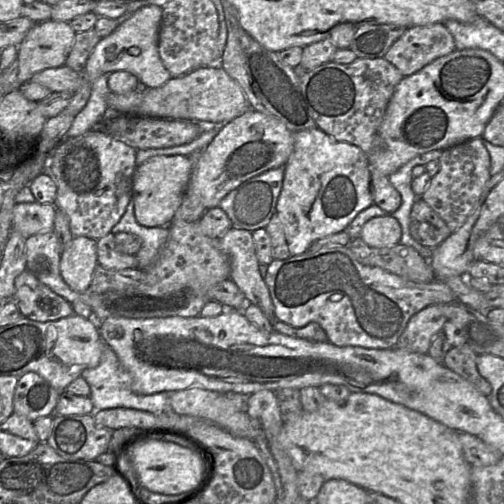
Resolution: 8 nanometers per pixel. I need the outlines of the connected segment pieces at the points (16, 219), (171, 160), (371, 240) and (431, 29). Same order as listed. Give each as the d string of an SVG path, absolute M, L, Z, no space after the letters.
M16 203L13 208L12 230L26 239L53 230L56 210L54 204Z
M184 155L154 156L137 166L132 198L137 222L145 227L168 226L182 203L191 173L191 158Z
M392 215L376 216L362 227L361 238L370 247L392 247L400 243L402 229Z
M443 23L408 27L387 50L384 58L406 77L456 49L454 38Z

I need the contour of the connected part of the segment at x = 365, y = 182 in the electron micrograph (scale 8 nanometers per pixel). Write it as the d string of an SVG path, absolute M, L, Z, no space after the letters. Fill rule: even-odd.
M318 127L293 132L293 149L286 165L284 166L283 185L277 200L275 210L275 213L279 216L283 224L286 241L288 243L291 256L304 253L309 249L311 244L313 244L318 239L344 231L358 213L368 208L372 204L373 196L371 191L371 168L368 163L367 155L359 147L347 142L337 141Z

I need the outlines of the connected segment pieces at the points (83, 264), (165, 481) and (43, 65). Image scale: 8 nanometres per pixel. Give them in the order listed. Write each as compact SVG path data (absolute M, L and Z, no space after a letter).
M75 236L62 249L60 274L68 286L76 292L89 289L97 266L97 240Z
M149 439L134 445L129 461L141 487L153 493L178 495L195 489L209 469L209 457L196 445Z
M50 19L35 23L18 45L20 84L35 73L65 65L75 34L69 22Z

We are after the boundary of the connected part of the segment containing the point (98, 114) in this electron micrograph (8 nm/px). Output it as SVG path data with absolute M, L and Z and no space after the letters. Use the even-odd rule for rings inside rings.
M102 75L93 83L91 95L84 108L74 117L68 137L84 134L98 126L101 117L108 111L107 75Z

